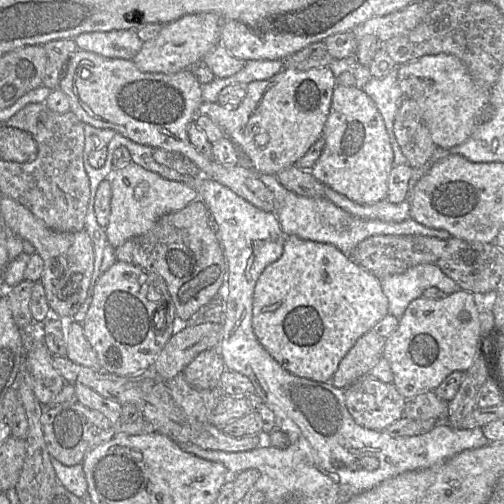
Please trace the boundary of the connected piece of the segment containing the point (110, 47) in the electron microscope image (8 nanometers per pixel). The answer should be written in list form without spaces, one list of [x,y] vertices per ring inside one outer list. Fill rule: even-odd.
[[[118,30],[108,32],[83,33],[74,38],[79,50],[89,51],[110,59],[132,60],[142,49],[144,42],[138,37],[137,30]]]

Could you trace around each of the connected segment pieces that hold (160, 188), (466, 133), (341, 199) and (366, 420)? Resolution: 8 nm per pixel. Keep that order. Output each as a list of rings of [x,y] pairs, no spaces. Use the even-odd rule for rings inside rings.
[[[130,162],[113,169],[110,176],[112,190],[111,214],[105,228],[108,244],[113,248],[150,231],[165,214],[179,211],[194,200],[198,193],[192,187],[178,181],[170,181]]]
[[[451,54],[426,55],[398,65],[399,85],[413,99],[437,147],[452,148],[465,142],[479,124],[481,110],[490,104],[491,90],[478,84],[467,66]]]
[[[325,186],[324,190],[325,197],[333,204],[362,220],[402,222],[410,217],[411,203],[407,200],[394,204],[385,198],[371,205],[362,205],[350,200],[330,187]]]
[[[364,375],[343,389],[345,405],[360,426],[383,431],[404,415],[406,399],[393,383]]]

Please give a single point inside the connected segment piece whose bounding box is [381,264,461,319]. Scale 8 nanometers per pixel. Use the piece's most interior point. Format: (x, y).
(400, 289)

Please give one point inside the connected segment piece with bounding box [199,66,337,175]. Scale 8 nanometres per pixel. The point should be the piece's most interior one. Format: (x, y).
(279, 119)

